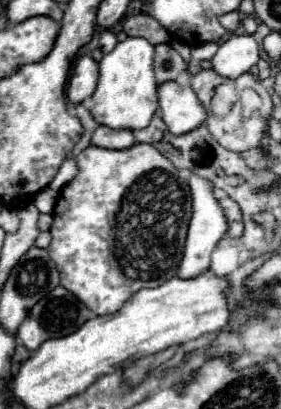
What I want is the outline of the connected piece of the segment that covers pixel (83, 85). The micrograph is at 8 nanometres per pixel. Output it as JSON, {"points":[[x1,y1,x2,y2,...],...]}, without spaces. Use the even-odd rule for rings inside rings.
{"points":[[80,56,68,82,66,90,68,100,80,104,84,98,94,94,96,82,98,82,98,62,92,56]]}

